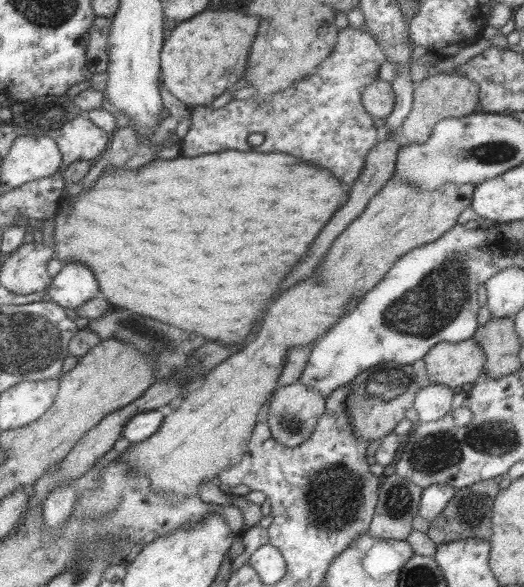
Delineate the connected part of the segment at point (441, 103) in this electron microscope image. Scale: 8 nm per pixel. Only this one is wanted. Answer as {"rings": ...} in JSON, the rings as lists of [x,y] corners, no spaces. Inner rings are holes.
{"rings":[[[432,71],[429,76],[420,80],[420,84],[412,91],[411,111],[399,126],[398,137],[402,144],[422,144],[428,140],[433,126],[441,118],[463,117],[464,115],[476,112],[478,109],[478,86],[470,82],[468,78],[462,78],[458,74],[448,74],[442,71],[441,74]]]}

